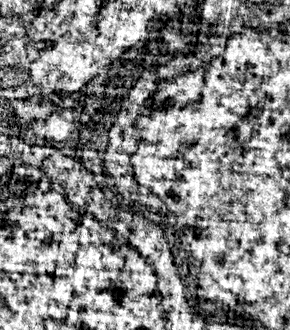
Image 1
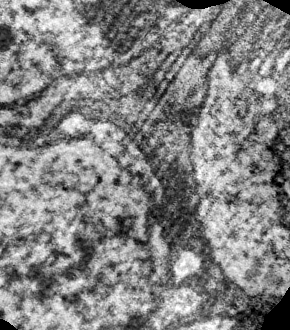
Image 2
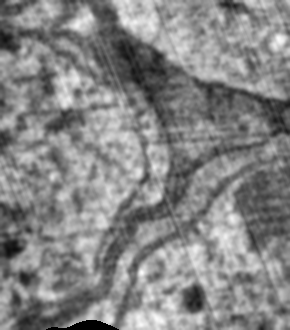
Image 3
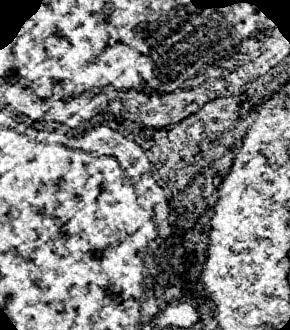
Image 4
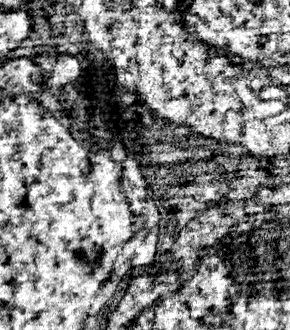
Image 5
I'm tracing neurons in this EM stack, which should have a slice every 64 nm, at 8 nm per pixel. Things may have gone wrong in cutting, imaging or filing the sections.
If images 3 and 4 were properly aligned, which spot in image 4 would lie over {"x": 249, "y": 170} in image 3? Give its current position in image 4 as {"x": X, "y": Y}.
{"x": 189, "y": 86}

